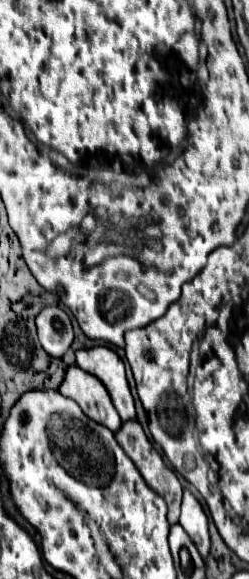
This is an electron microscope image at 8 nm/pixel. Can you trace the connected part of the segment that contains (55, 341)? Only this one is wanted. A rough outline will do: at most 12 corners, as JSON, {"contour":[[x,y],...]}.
{"contour":[[59,307],[37,315],[37,333],[51,357],[73,343],[71,321]]}

